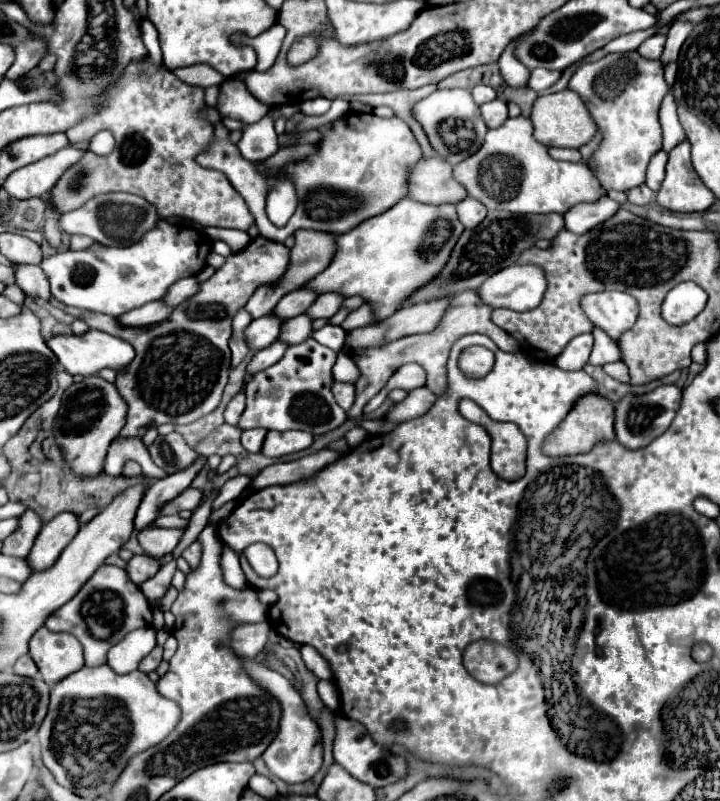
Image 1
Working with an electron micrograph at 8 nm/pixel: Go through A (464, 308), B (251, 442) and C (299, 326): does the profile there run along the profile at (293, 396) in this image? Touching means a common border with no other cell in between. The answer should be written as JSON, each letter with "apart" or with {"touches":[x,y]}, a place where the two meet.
{"A":{"touches":[337,402]},"B":{"touches":[255,427]},"C":{"touches":[300,342]}}

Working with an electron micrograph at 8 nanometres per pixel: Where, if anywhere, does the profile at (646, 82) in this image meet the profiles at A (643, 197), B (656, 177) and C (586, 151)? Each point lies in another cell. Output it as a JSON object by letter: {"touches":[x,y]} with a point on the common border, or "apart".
{"A":{"touches":[634,186]},"B":{"touches":[648,165]},"C":{"touches":[597,146]}}

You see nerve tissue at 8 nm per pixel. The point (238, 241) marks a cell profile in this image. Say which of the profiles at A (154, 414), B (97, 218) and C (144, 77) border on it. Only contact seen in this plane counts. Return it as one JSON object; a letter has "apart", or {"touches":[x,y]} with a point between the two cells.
{"A":{"touches":[243,248]},"B":"apart","C":{"touches":[225,228]}}

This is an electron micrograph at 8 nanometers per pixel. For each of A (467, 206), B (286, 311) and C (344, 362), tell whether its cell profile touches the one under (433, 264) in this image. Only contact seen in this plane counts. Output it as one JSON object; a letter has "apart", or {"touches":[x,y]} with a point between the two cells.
{"A":{"touches":[458,218]},"B":{"touches":[311,289]},"C":"apart"}

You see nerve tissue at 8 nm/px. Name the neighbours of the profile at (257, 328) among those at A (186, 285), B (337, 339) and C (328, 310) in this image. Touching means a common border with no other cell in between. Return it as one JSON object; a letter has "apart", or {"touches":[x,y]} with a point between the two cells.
{"A":"apart","B":"apart","C":"apart"}

